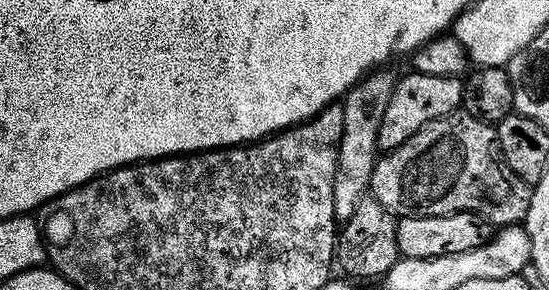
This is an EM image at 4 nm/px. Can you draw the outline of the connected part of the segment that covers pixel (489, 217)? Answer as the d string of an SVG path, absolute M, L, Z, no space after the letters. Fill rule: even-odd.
M465 112L445 114L443 118L431 118L404 144L383 153L377 159L370 180L369 193L395 216L436 216L455 214L467 210L478 214L495 227L521 223L528 212L531 187L504 160L498 147L497 129L489 122L482 122Z

